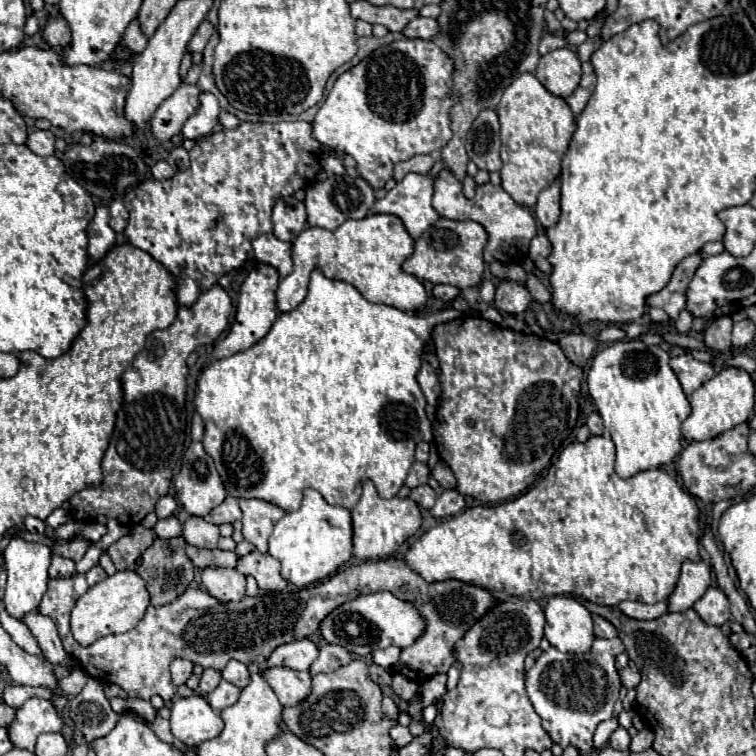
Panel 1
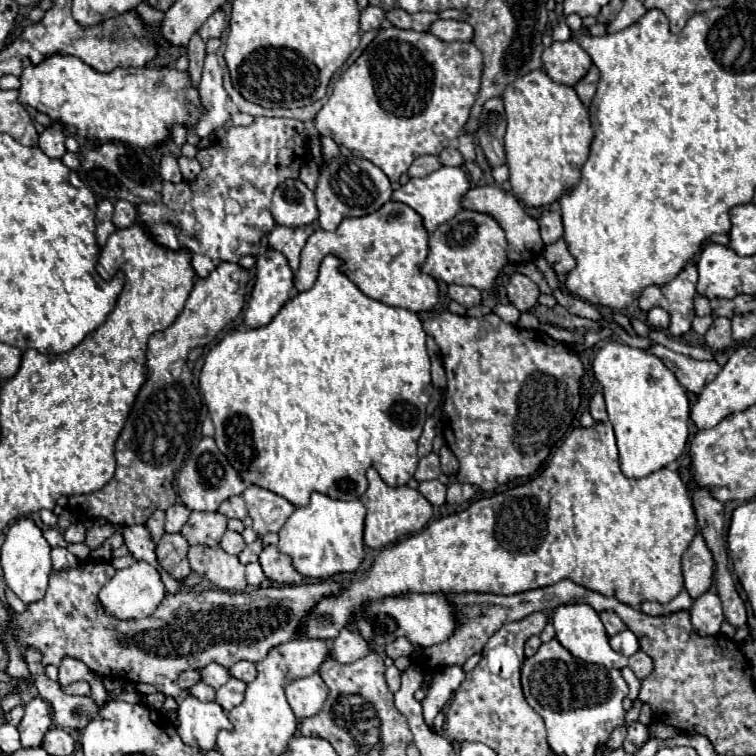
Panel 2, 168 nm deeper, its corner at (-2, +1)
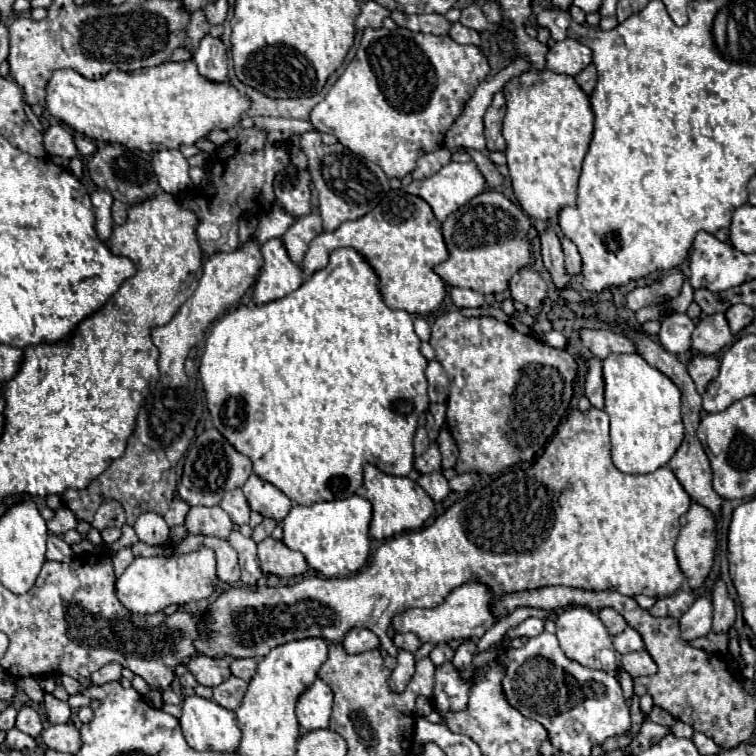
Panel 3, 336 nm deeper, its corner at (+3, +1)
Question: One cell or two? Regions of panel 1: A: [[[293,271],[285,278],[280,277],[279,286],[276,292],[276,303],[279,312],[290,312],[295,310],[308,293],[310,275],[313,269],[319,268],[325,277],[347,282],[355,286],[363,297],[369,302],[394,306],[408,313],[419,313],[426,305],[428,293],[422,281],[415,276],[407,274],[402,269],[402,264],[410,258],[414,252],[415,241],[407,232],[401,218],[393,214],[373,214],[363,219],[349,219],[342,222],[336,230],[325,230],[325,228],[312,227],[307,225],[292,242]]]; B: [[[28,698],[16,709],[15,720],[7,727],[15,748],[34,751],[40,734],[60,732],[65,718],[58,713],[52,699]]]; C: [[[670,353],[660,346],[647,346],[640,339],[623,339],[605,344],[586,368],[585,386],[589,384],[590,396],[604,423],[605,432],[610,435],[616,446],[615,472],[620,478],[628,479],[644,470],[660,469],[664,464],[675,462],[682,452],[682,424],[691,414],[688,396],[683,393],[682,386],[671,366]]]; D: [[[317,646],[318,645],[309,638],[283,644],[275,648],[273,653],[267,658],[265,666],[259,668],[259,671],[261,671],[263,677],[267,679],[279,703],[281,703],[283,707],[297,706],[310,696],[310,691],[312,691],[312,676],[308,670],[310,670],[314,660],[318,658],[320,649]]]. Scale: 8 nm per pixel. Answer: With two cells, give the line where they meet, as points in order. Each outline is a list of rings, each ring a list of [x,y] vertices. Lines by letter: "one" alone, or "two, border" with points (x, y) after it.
A: one
B: one
C: one
D: two, border (265, 666), (283, 665), (292, 669), (307, 671)

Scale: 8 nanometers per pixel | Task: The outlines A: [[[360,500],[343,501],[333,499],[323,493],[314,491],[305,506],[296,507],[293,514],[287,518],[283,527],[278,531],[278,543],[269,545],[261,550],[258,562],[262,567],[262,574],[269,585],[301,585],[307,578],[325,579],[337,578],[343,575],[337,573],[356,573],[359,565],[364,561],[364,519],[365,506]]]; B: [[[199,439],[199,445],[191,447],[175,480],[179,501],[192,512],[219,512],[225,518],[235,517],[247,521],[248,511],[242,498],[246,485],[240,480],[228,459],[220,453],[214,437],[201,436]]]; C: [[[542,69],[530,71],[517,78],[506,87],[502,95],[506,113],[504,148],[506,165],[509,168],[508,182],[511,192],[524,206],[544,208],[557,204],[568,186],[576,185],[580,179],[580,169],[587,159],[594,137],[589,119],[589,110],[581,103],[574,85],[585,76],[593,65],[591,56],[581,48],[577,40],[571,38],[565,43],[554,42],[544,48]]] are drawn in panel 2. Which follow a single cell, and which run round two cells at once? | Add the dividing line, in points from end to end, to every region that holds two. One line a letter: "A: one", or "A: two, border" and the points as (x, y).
A: two, border (276, 545), (283, 554), (290, 558), (291, 565), (305, 579)
B: two, border (241, 496), (229, 496), (216, 509), (217, 511)
C: two, border (541, 69), (553, 81), (573, 87)

